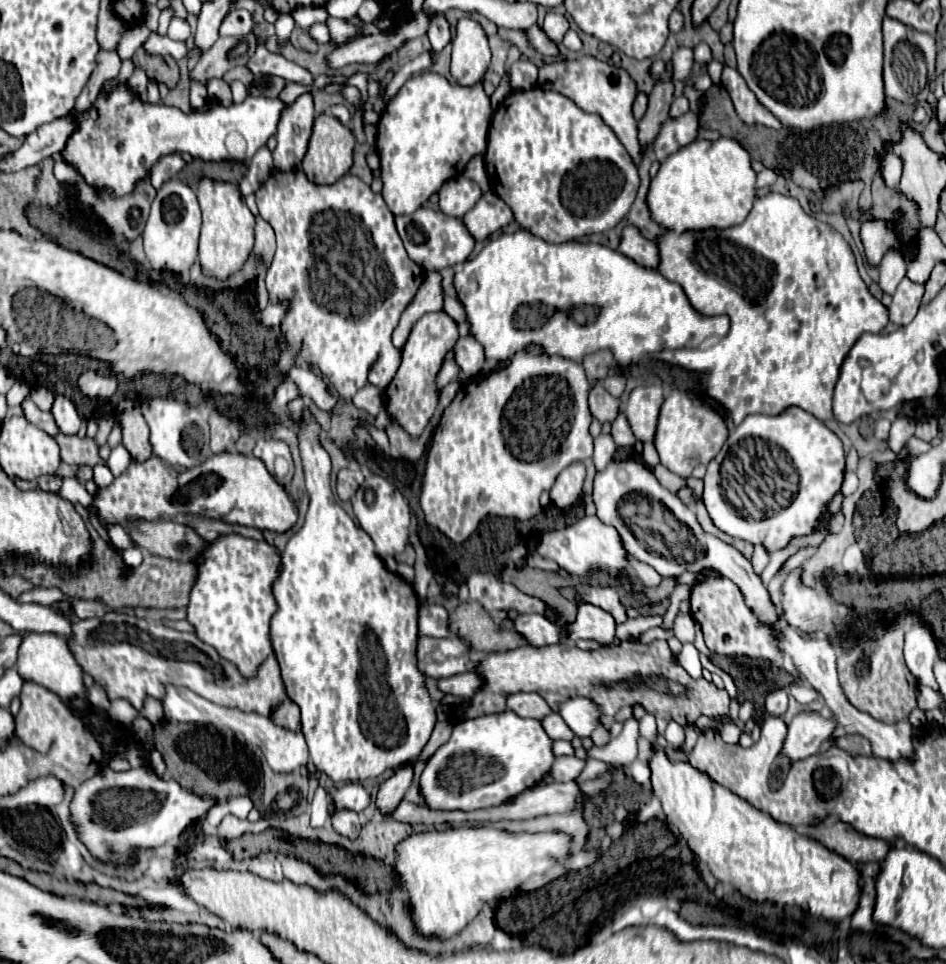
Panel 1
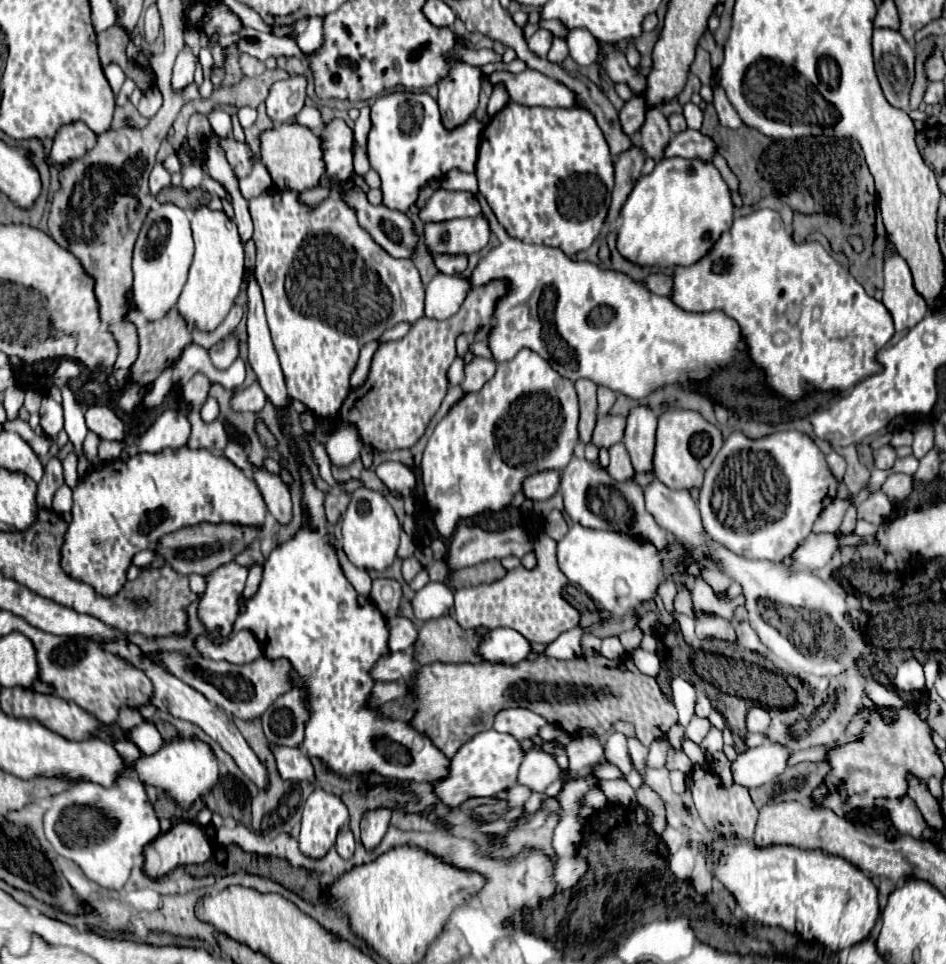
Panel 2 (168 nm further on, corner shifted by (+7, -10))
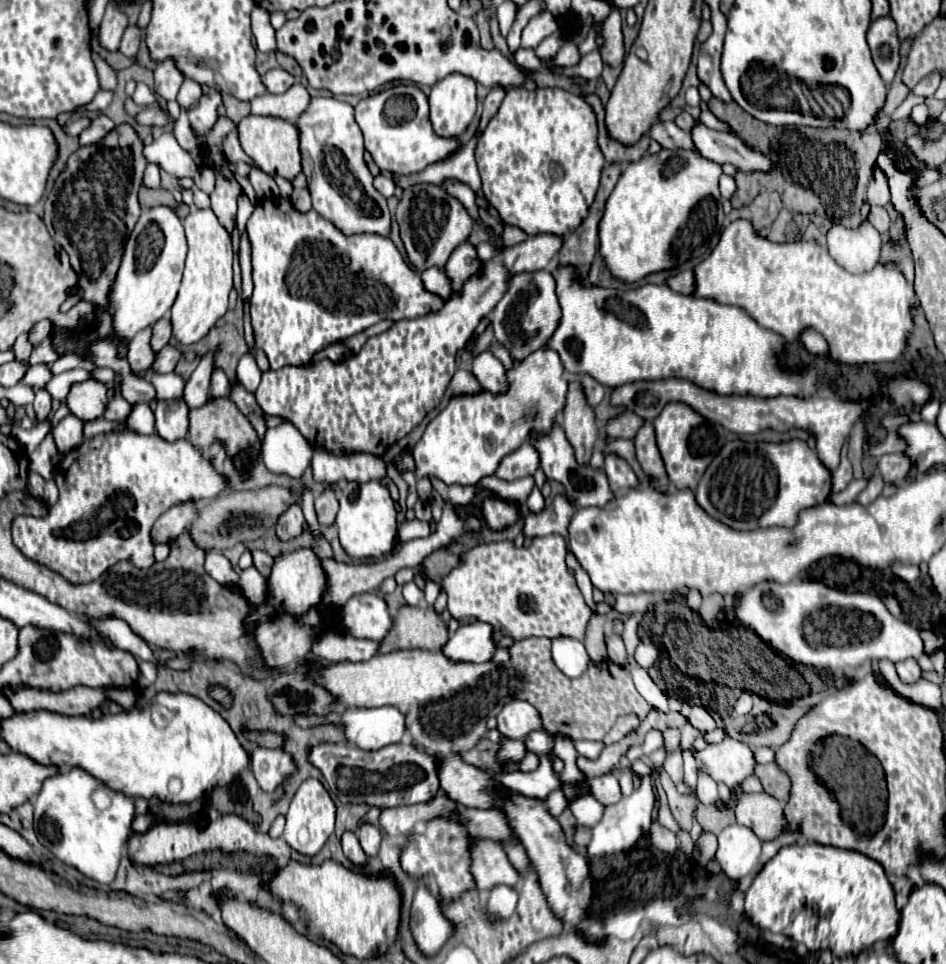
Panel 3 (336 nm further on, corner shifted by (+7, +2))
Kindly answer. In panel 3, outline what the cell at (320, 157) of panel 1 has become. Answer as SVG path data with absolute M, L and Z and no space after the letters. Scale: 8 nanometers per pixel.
M246 116L238 124L238 136L244 152L258 164L266 174L278 174L286 180L292 180L302 172L302 154L300 154L300 130L296 124L286 122L276 116Z

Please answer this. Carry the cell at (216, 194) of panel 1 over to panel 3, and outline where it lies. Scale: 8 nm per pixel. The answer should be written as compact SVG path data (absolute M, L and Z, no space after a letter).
M196 208L184 218L184 230L188 238L188 258L178 298L172 306L172 332L180 344L194 344L216 324L228 310L228 294L232 290L232 236L218 222L212 208Z

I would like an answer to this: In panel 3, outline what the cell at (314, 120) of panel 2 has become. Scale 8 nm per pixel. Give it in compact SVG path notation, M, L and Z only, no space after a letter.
M296 82L288 92L284 94L262 94L256 96L252 102L252 114L266 114L266 116L278 116L288 122L296 122L302 112L310 104L308 90Z

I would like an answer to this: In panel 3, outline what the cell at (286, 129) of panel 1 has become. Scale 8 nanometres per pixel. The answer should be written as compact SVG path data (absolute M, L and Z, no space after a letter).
M274 68L274 70L266 72L266 76L264 76L264 86L270 94L284 94L294 82L296 82L296 78L292 74L288 74L284 68Z

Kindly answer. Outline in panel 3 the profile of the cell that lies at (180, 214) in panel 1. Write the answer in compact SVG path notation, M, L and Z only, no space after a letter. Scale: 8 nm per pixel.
M170 206L142 208L140 220L124 248L124 260L116 276L116 284L112 286L110 300L114 306L114 336L134 336L142 328L152 326L172 308L182 280L186 252L188 242L184 226L174 210Z

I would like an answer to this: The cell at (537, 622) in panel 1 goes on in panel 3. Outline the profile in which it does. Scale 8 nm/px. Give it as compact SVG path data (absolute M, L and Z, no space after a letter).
M474 622L474 624L466 624L466 626L460 626L448 640L448 644L442 648L442 652L450 658L450 660L456 660L456 662L488 662L492 660L492 656L496 654L496 646L498 646L498 640L494 638L494 628L486 622Z

